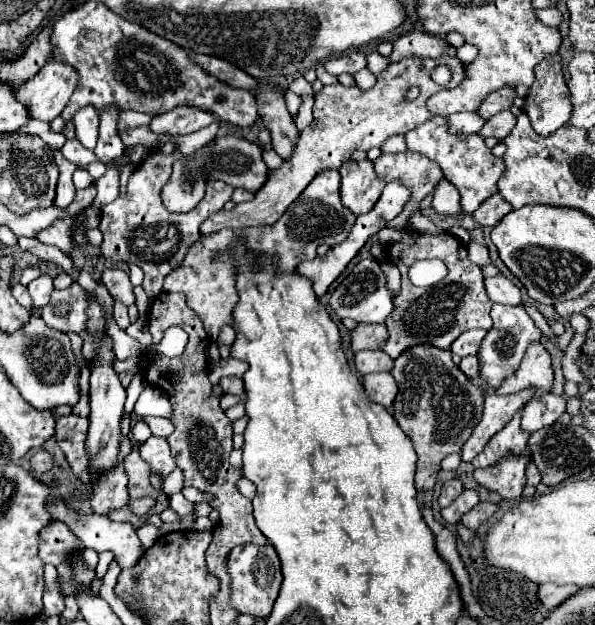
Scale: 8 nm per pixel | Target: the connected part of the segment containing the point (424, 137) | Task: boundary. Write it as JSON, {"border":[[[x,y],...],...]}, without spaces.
{"border":[[[432,117],[428,119],[428,123],[422,123],[412,131],[408,131],[404,137],[410,151],[422,153],[442,167],[444,177],[460,191],[460,203],[462,203],[464,215],[472,215],[484,199],[488,199],[498,191],[498,179],[506,171],[504,159],[494,157],[478,133],[466,135],[466,137],[450,135],[446,129],[446,117]]]}

